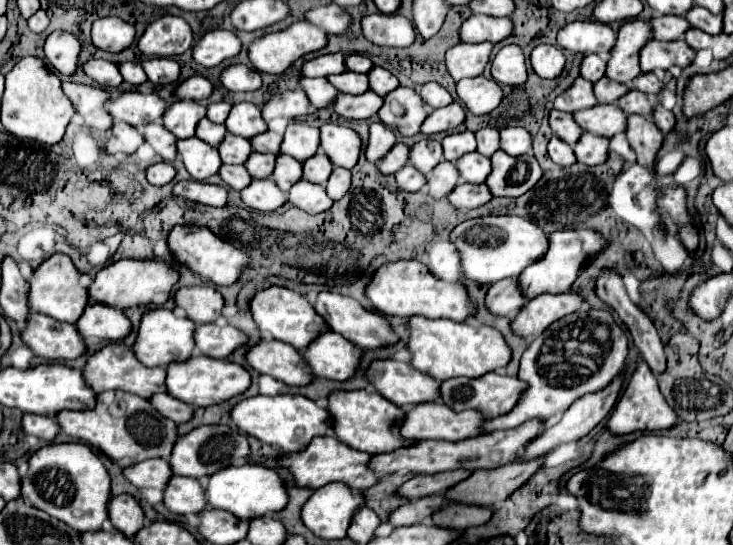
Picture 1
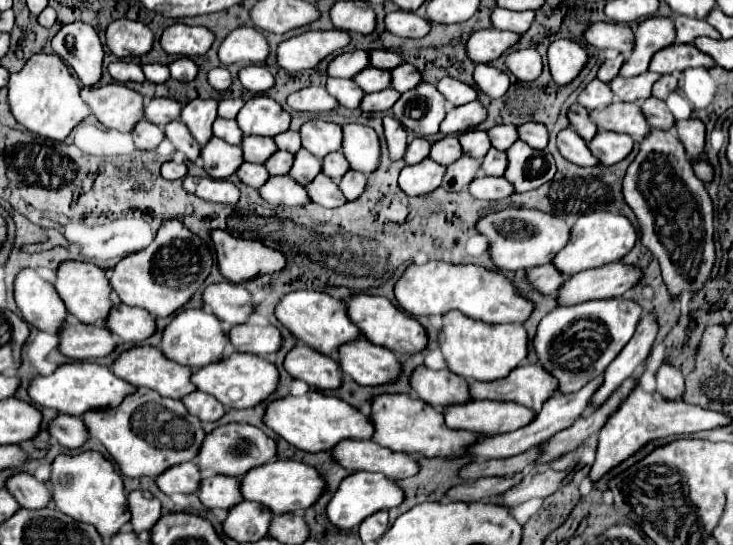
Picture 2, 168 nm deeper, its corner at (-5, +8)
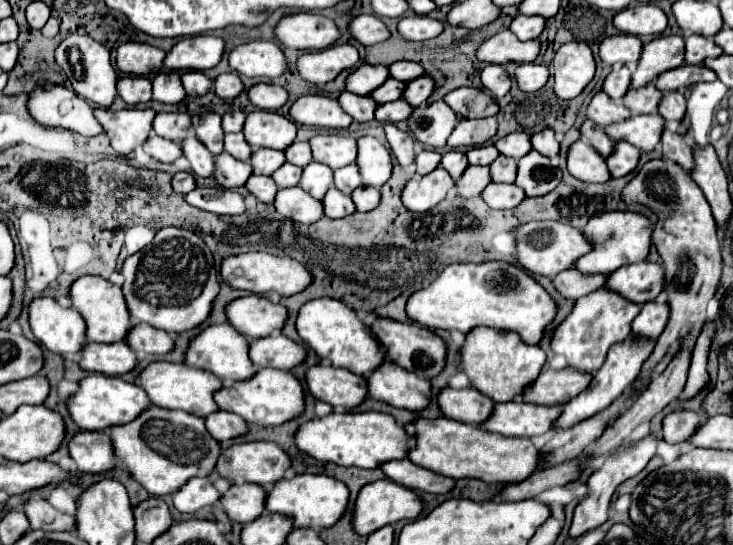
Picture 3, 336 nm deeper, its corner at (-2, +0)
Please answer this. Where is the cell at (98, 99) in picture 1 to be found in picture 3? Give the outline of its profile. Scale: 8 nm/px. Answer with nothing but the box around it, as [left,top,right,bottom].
[94,109,156,157]

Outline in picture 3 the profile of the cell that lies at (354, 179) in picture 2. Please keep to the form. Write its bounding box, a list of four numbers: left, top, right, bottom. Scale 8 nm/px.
[352,187,380,211]

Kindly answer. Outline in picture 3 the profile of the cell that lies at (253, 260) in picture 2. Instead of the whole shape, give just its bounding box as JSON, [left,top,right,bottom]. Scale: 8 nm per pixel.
[220,253,312,297]

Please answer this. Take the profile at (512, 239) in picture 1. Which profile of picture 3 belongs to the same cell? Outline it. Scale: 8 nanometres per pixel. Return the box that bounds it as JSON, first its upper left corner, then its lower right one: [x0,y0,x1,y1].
[516,221,592,277]

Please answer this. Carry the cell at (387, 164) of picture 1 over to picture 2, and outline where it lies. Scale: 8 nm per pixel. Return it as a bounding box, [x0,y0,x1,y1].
[403,137,431,165]

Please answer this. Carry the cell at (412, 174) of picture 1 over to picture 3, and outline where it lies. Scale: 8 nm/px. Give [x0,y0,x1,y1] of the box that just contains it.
[402,167,454,211]

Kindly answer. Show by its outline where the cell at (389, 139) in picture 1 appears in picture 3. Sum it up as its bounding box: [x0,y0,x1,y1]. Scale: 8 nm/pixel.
[384,123,416,167]

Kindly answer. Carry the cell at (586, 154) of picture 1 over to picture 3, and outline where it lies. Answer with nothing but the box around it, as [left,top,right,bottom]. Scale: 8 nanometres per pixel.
[606,143,640,177]

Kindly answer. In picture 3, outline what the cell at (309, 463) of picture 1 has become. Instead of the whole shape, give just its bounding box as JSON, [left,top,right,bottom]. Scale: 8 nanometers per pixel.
[380,459,456,493]

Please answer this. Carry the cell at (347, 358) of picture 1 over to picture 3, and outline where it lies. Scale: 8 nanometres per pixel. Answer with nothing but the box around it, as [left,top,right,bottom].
[368,363,432,411]

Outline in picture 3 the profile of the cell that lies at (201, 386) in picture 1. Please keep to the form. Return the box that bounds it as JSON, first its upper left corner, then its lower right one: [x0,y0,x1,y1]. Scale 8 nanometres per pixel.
[214,369,304,427]

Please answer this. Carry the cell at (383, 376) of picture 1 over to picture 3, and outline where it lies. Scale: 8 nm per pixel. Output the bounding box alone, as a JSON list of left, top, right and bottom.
[438,387,494,425]

